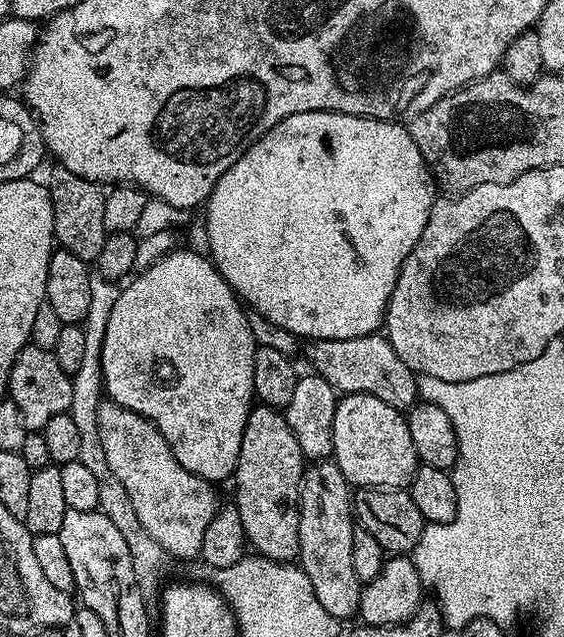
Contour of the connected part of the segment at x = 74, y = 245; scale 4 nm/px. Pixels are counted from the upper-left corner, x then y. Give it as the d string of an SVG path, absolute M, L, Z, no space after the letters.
M54 167L48 180L52 211L54 212L54 240L63 249L87 263L97 262L100 247L104 247L108 236L104 227L103 186L96 181L89 181L72 171Z

